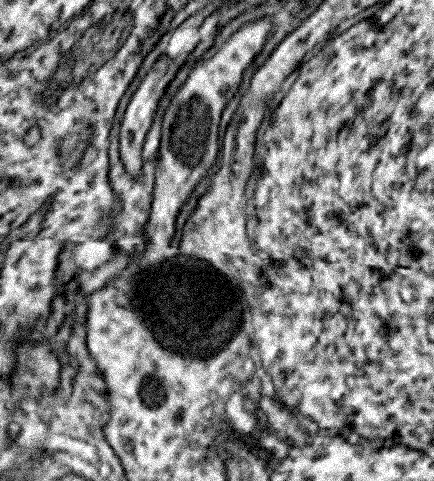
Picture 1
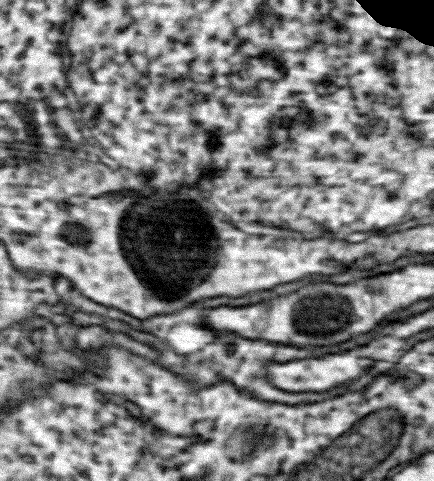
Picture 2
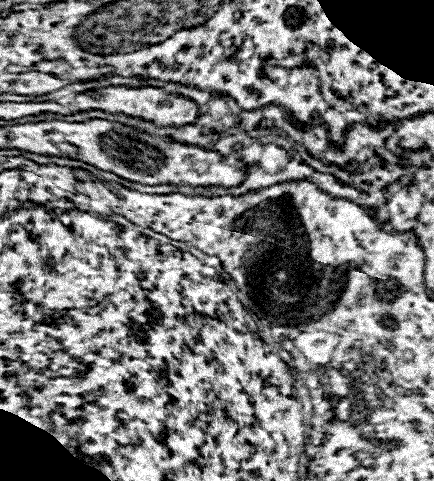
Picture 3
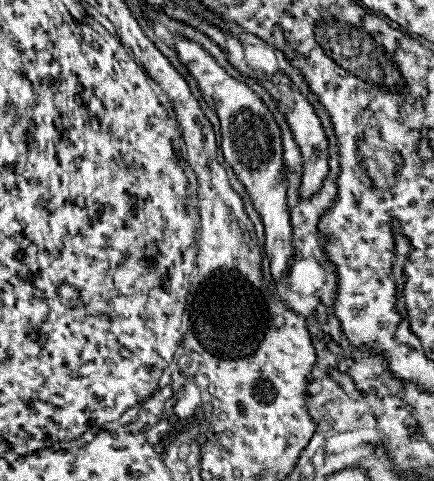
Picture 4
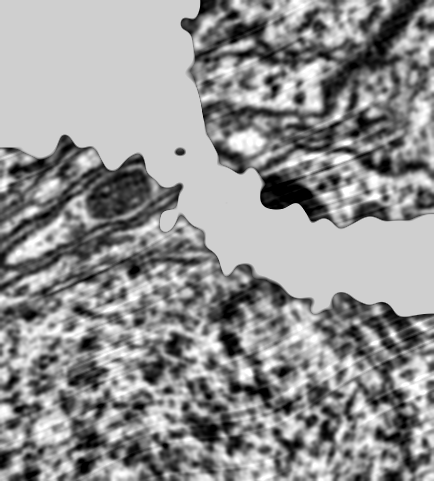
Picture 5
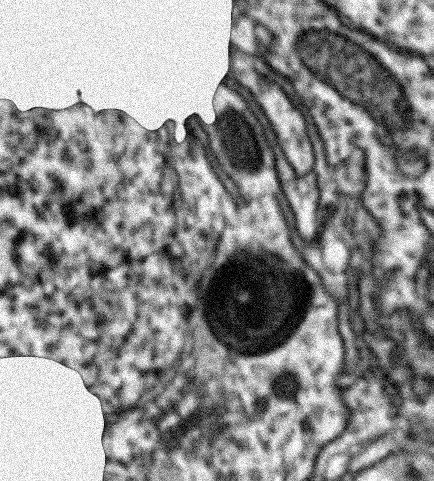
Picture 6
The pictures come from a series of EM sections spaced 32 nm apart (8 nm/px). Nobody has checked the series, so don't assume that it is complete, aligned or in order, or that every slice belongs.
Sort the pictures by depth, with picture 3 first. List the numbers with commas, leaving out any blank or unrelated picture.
3, 6, 2, 5, 1, 4

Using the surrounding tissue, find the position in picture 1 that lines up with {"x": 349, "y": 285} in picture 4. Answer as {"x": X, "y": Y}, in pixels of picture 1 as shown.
{"x": 46, "y": 263}

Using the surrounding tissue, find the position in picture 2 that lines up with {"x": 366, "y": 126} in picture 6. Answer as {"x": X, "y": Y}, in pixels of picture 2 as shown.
{"x": 295, "y": 454}

